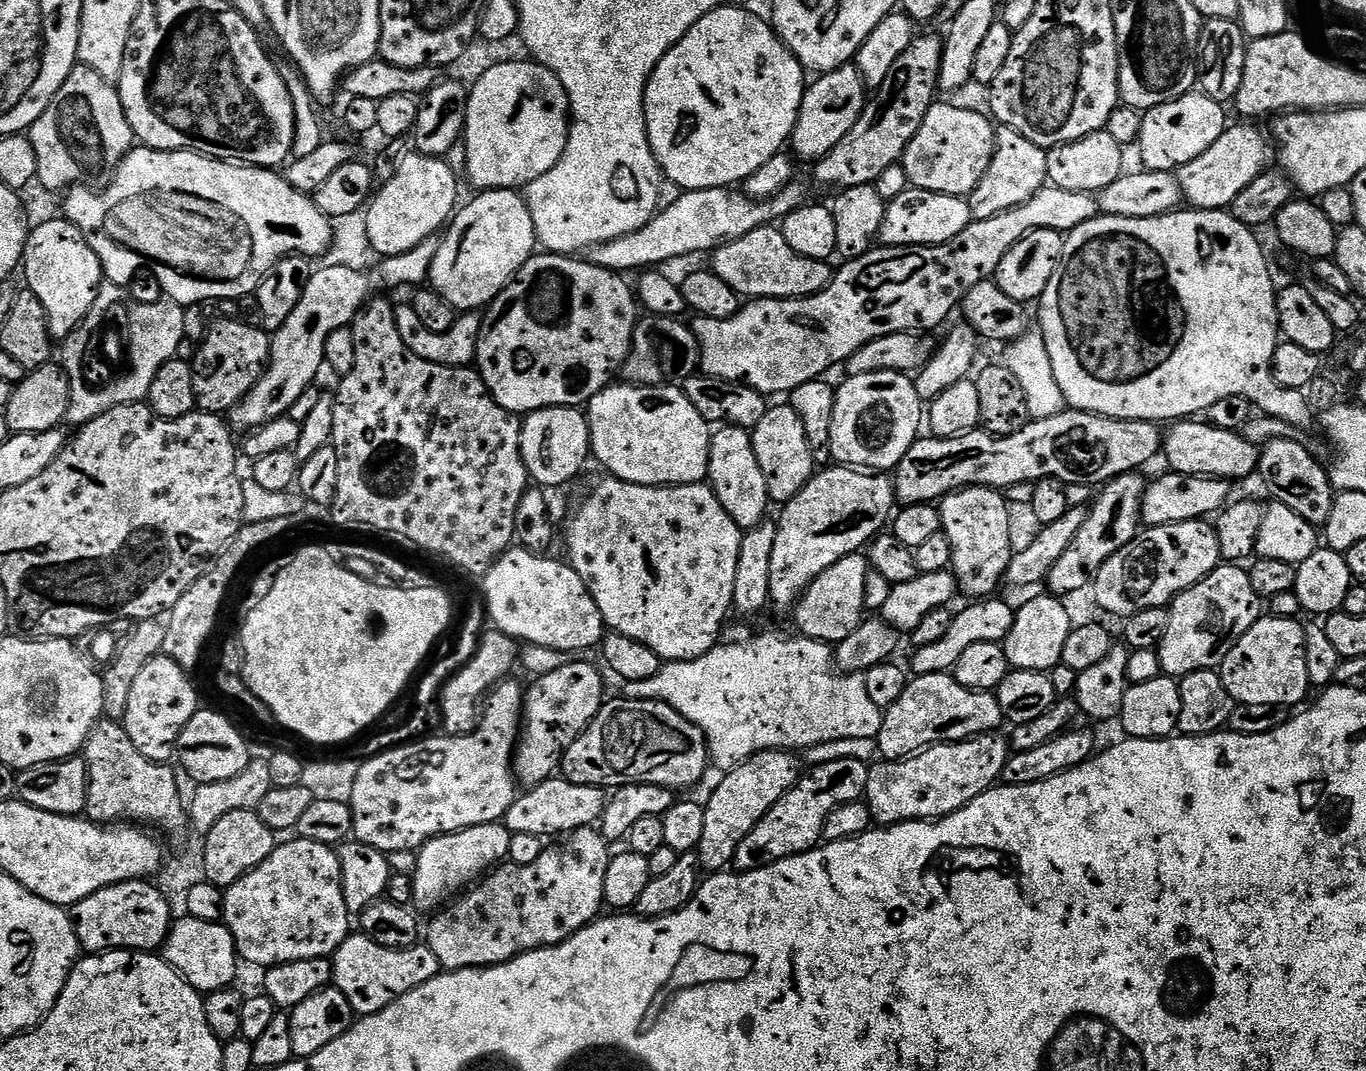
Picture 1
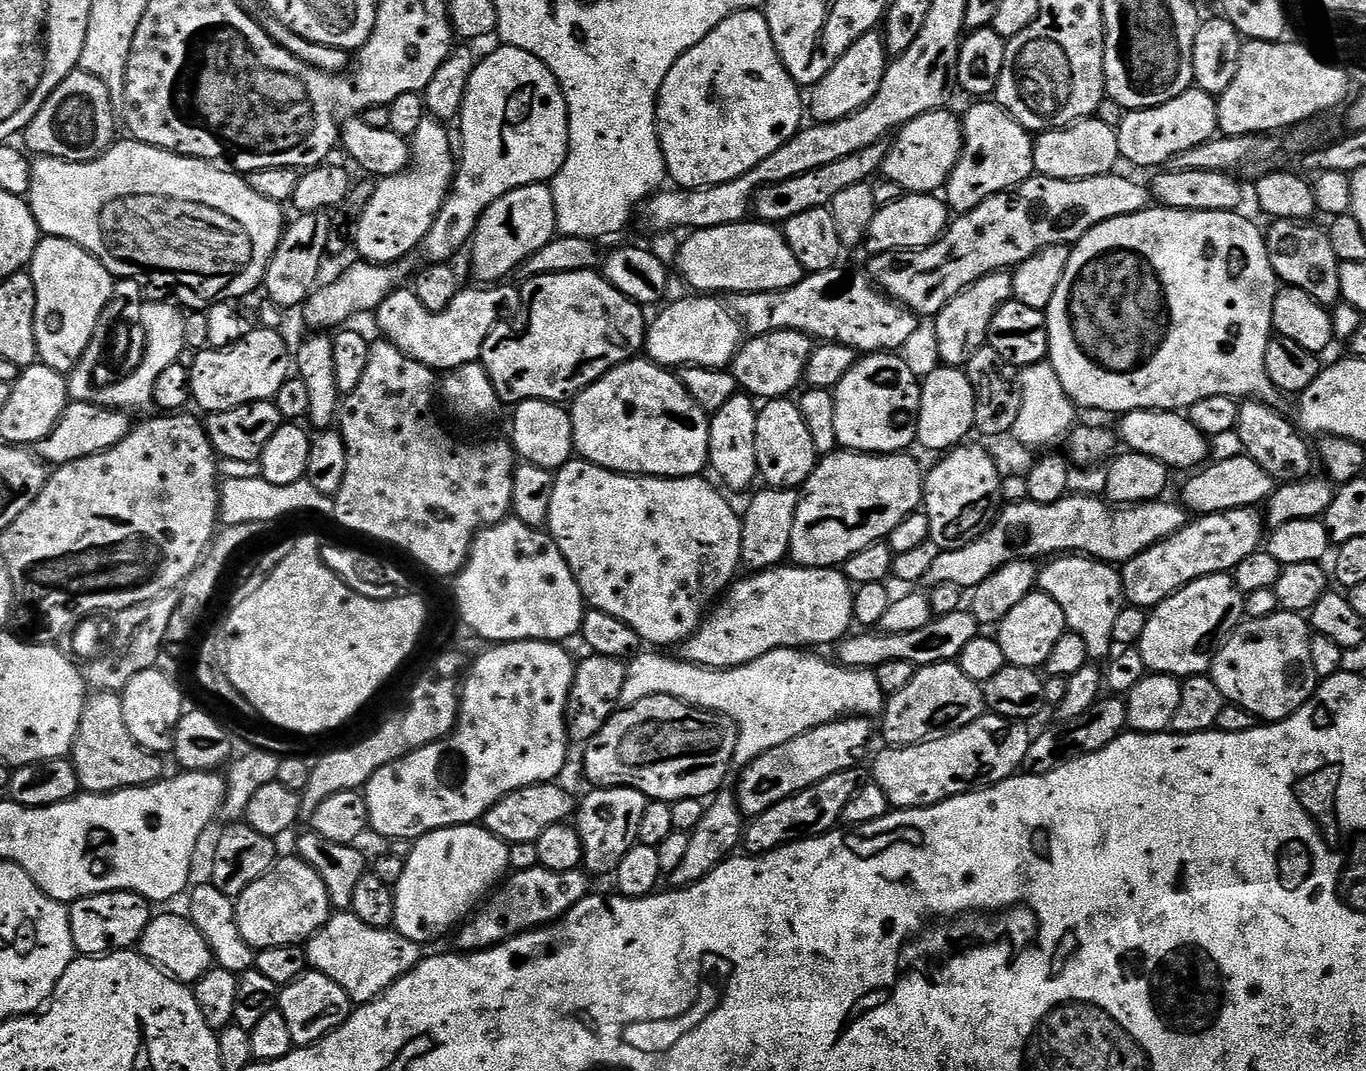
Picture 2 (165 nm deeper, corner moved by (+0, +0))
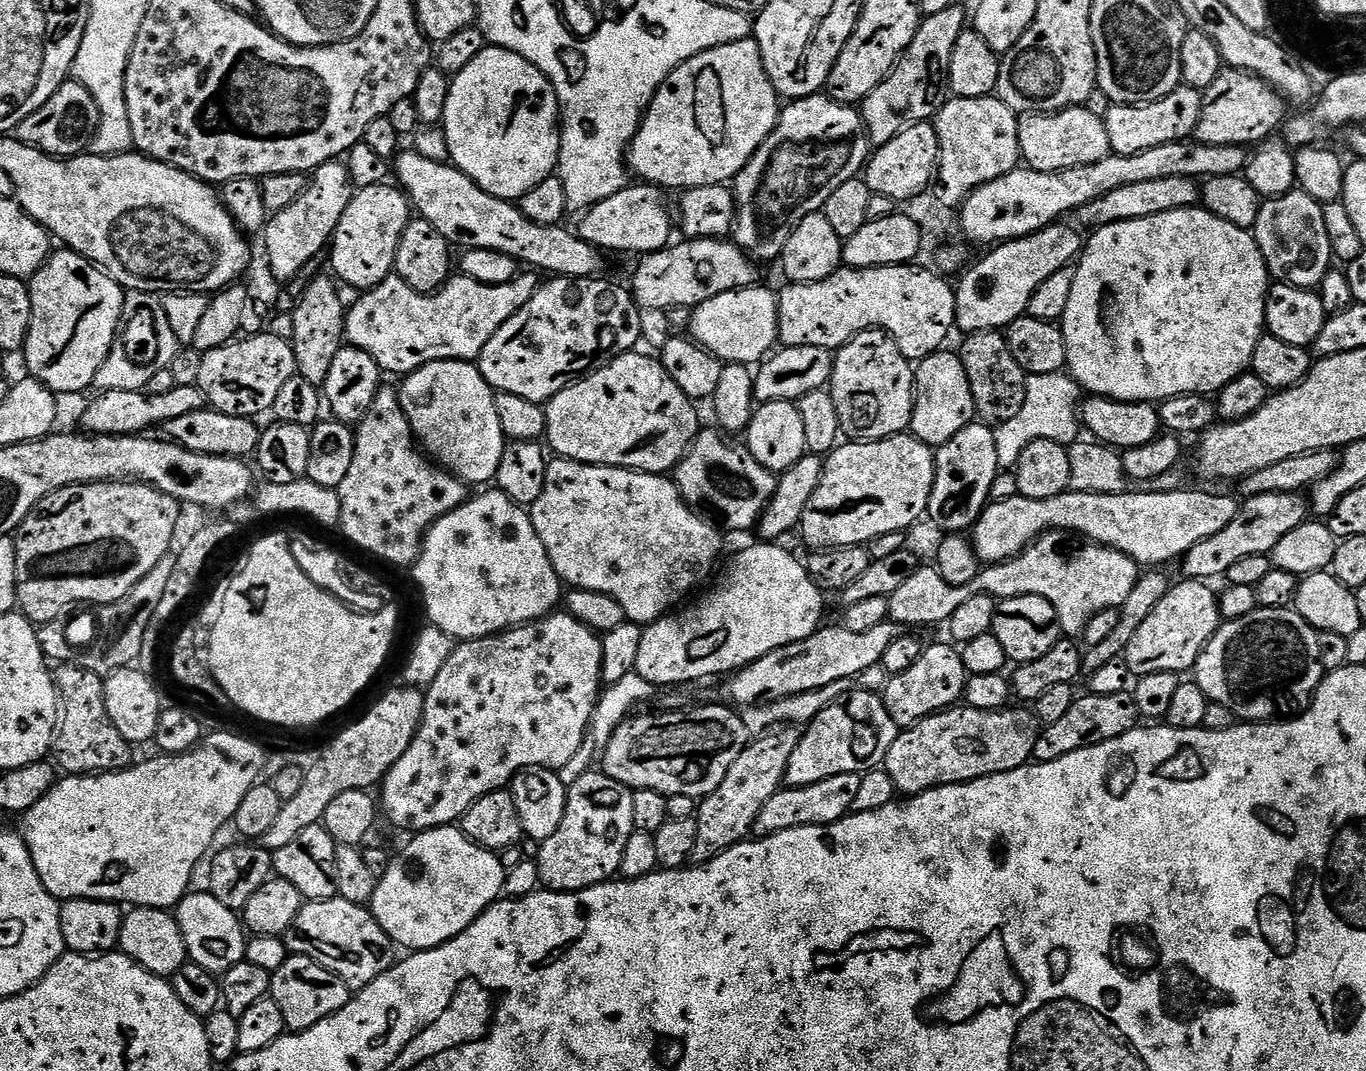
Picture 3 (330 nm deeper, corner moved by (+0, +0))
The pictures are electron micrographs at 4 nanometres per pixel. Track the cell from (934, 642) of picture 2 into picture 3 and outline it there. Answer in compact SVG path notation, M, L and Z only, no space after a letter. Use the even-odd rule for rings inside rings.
M891 622L874 626L874 630L862 630L862 634L843 626L821 626L813 636L776 648L753 664L731 673L727 677L728 696L733 701L729 701L736 706L773 704L775 700L785 700L790 696L813 692L822 686L830 686L830 682L855 681L858 674L877 667L883 661L890 642L901 634L901 625Z

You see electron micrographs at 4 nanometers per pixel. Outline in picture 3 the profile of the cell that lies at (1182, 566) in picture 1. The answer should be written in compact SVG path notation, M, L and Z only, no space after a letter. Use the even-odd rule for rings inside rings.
M1275 492L1247 497L1240 504L1240 512L1234 522L1230 522L1226 530L1218 530L1214 538L1198 542L1183 557L1183 575L1194 580L1212 582L1215 581L1215 576L1227 577L1230 566L1234 566L1234 562L1239 562L1242 558L1250 558L1250 554L1269 555L1274 546L1278 546L1278 542L1282 542L1282 538L1290 534L1290 530L1302 526L1309 519L1310 504L1302 497L1300 492Z

